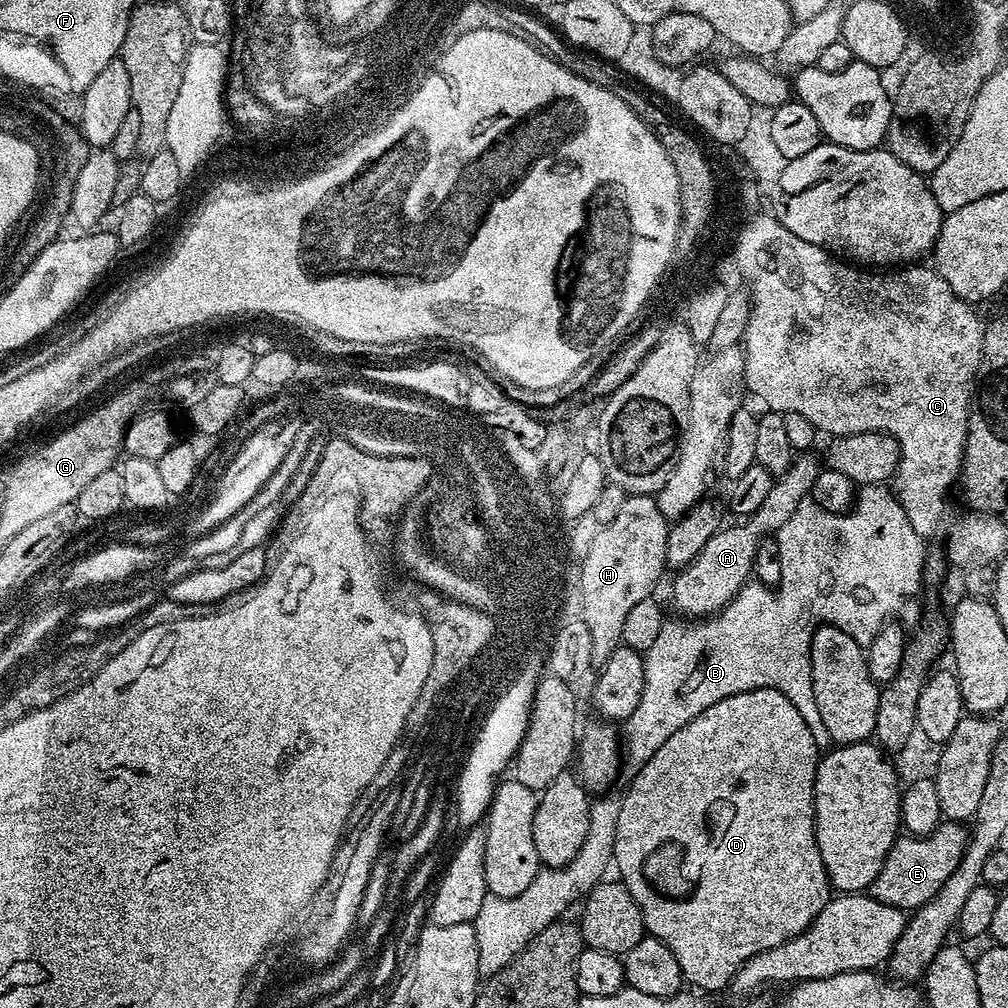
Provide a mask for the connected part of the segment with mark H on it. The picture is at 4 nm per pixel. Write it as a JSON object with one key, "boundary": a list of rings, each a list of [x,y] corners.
{"boundary":[[[655,495],[634,496],[626,498],[622,510],[618,510],[618,515],[614,517],[614,522],[605,524],[594,534],[594,542],[590,542],[590,550],[579,561],[580,572],[578,578],[582,582],[585,591],[585,615],[588,623],[586,630],[590,630],[590,646],[592,647],[592,663],[599,666],[605,664],[614,654],[616,648],[621,647],[622,622],[630,614],[630,609],[637,602],[649,599],[652,592],[660,584],[660,579],[666,573],[666,538],[670,524],[660,515],[656,505]]]}

